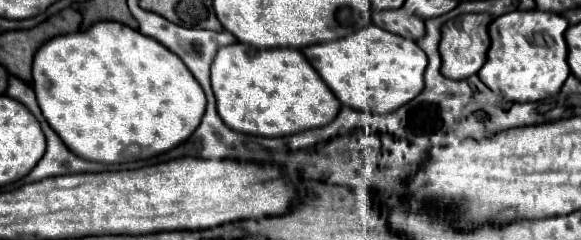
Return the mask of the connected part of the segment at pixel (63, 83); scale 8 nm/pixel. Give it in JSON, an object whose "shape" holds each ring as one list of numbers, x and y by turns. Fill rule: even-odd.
{"shape":[[98,21,86,31,48,39,34,55,32,89,48,125,72,153,98,163,126,163,166,153,184,143,200,125,206,95,188,67,162,43,116,21]]}

